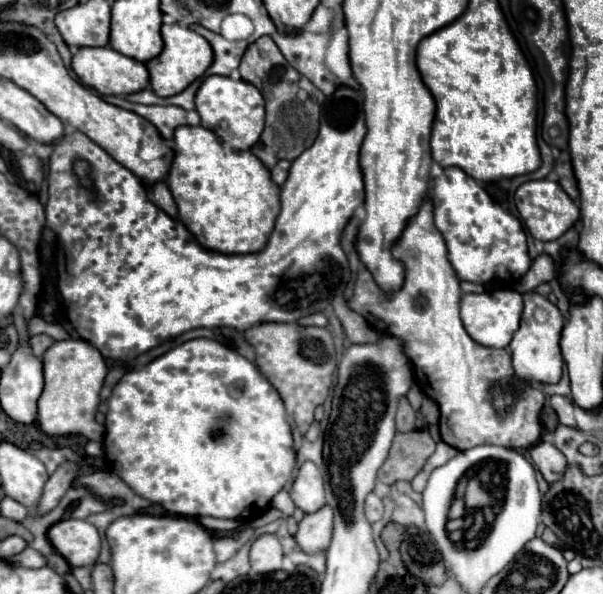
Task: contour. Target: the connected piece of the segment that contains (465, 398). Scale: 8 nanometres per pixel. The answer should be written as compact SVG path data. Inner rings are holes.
M429 199L407 223L401 239L393 247L393 255L405 265L403 287L391 297L385 297L371 273L361 267L349 307L363 315L377 331L389 333L403 343L403 351L413 363L419 387L439 405L441 439L459 451L485 443L511 449L529 449L539 443L543 429L539 415L545 405L545 395L539 387L521 387L521 399L517 399L503 419L497 417L491 405L489 391L493 381L509 383L513 377L511 355L507 349L483 347L467 335L459 317L459 279L447 259L445 241L433 225L433 207Z

